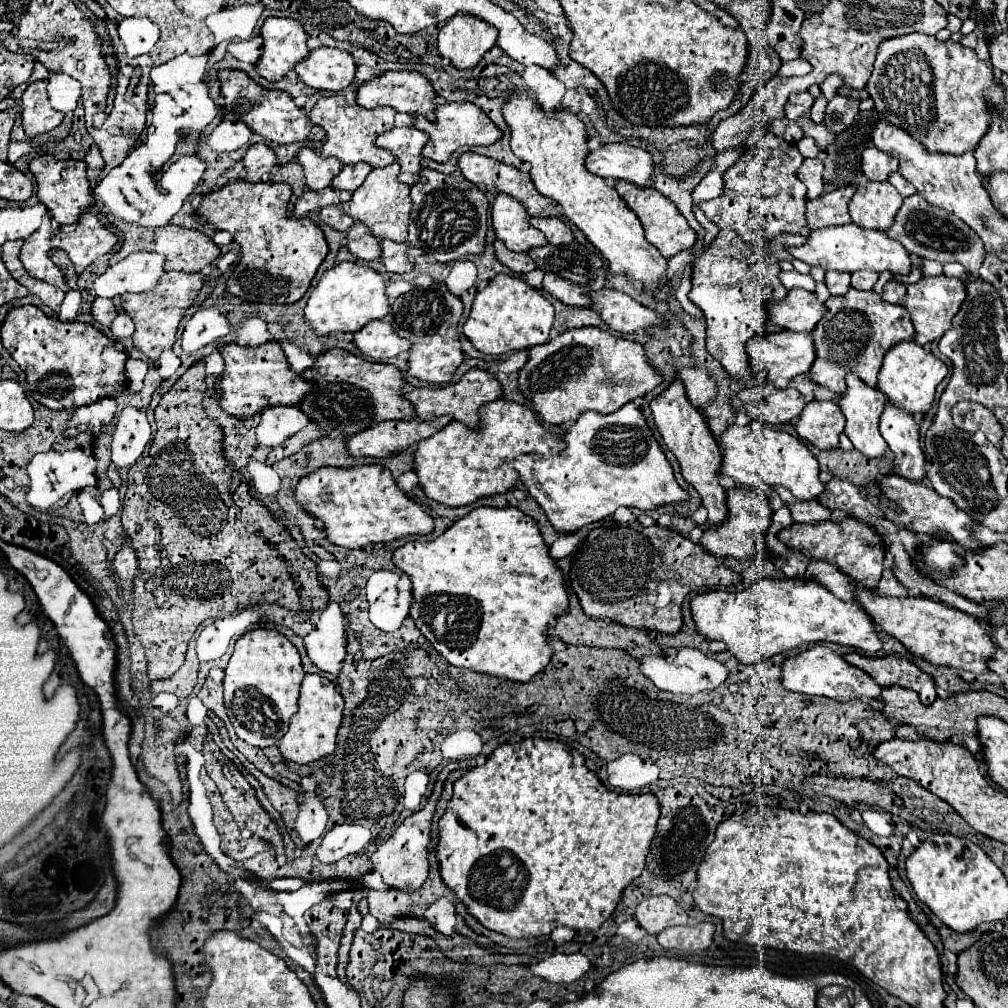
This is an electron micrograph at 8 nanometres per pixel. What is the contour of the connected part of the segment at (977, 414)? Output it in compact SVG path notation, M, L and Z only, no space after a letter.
M957 403L957 407L953 407L951 415L953 415L953 423L957 423L957 427L961 427L963 431L981 429L991 443L1001 447L1003 431L1001 431L1001 425L997 423L995 415L989 409L977 405L977 403Z

